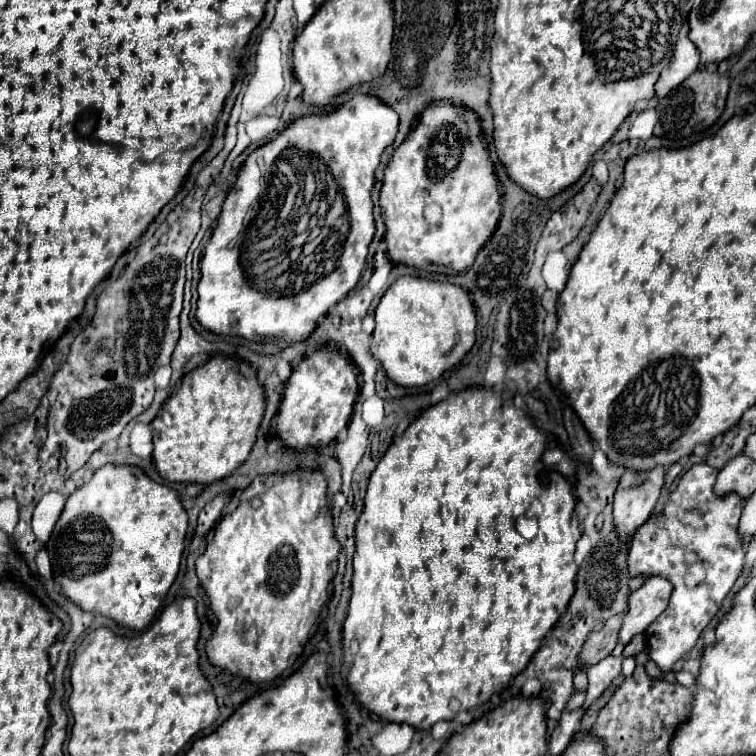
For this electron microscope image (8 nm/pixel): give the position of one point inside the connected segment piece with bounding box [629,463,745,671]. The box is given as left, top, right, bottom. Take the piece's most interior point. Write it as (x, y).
(694, 543)

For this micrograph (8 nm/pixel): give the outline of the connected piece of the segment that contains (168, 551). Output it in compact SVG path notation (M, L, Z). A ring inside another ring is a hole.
M105 465L95 471L91 481L69 495L61 517L53 527L47 553L61 591L79 609L109 617L121 627L145 631L155 619L179 573L185 535L187 513L179 501L179 495L171 487L151 481L139 467Z

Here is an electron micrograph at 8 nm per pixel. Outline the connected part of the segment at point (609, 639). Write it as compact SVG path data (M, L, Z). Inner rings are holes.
M615 615L607 621L607 625L603 627L603 631L599 633L591 633L579 653L577 663L581 667L589 667L599 663L601 659L605 659L607 655L611 655L611 651L617 645L617 637L619 637L619 627L621 627L623 615Z

